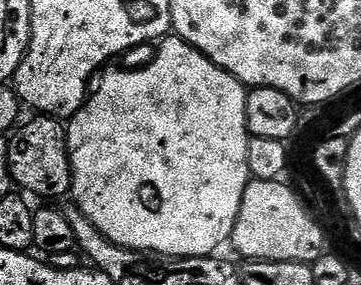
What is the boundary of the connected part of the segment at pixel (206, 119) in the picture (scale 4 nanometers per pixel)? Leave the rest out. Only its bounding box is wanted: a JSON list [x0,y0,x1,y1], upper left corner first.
[66,36,252,258]

